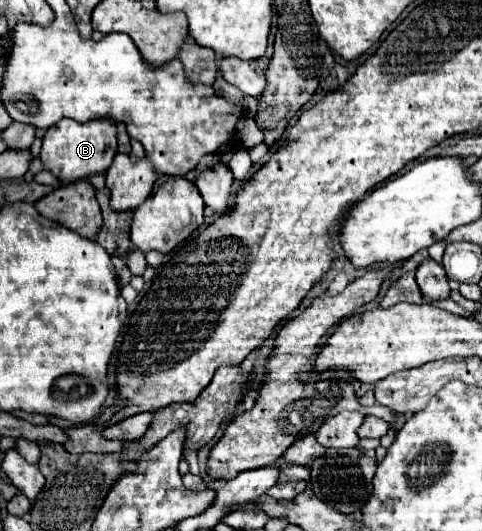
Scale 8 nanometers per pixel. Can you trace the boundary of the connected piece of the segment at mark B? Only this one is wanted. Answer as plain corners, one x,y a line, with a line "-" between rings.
63,118
45,132
39,158
45,170
49,170
59,182
69,184
85,180
95,174
105,174
115,154
117,154
117,138
115,138
115,124
111,120
91,120
81,124
71,118

